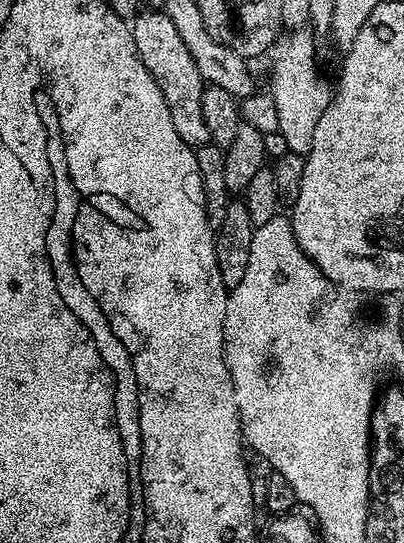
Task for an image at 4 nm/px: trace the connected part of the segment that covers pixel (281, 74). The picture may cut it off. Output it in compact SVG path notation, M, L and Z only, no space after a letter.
M296 28L292 36L281 37L273 47L272 87L270 93L279 113L278 136L286 144L289 153L305 155L311 150L313 133L324 108L330 102L331 91L316 70L315 35L306 28Z

